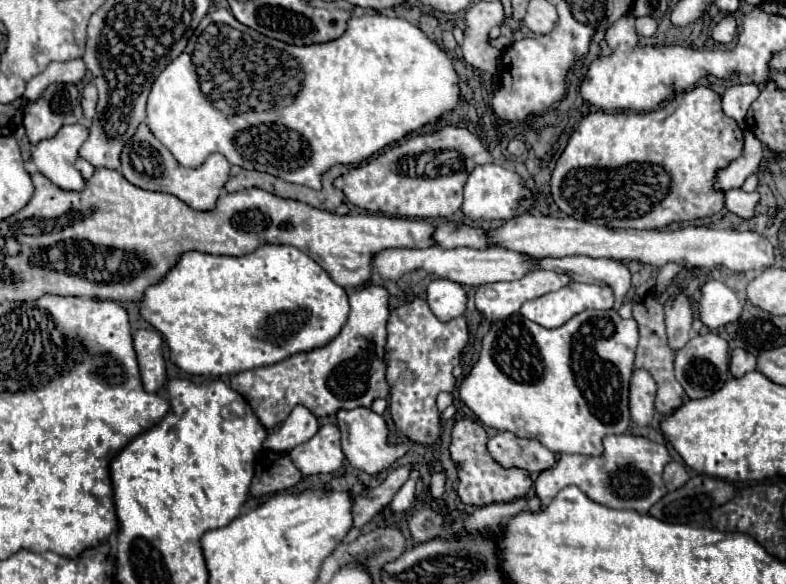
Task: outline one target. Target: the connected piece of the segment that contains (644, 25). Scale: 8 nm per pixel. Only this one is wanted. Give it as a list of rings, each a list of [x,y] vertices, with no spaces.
[[[638,17],[635,19],[635,31],[641,37],[651,37],[657,31],[657,21],[647,19],[647,17]]]

